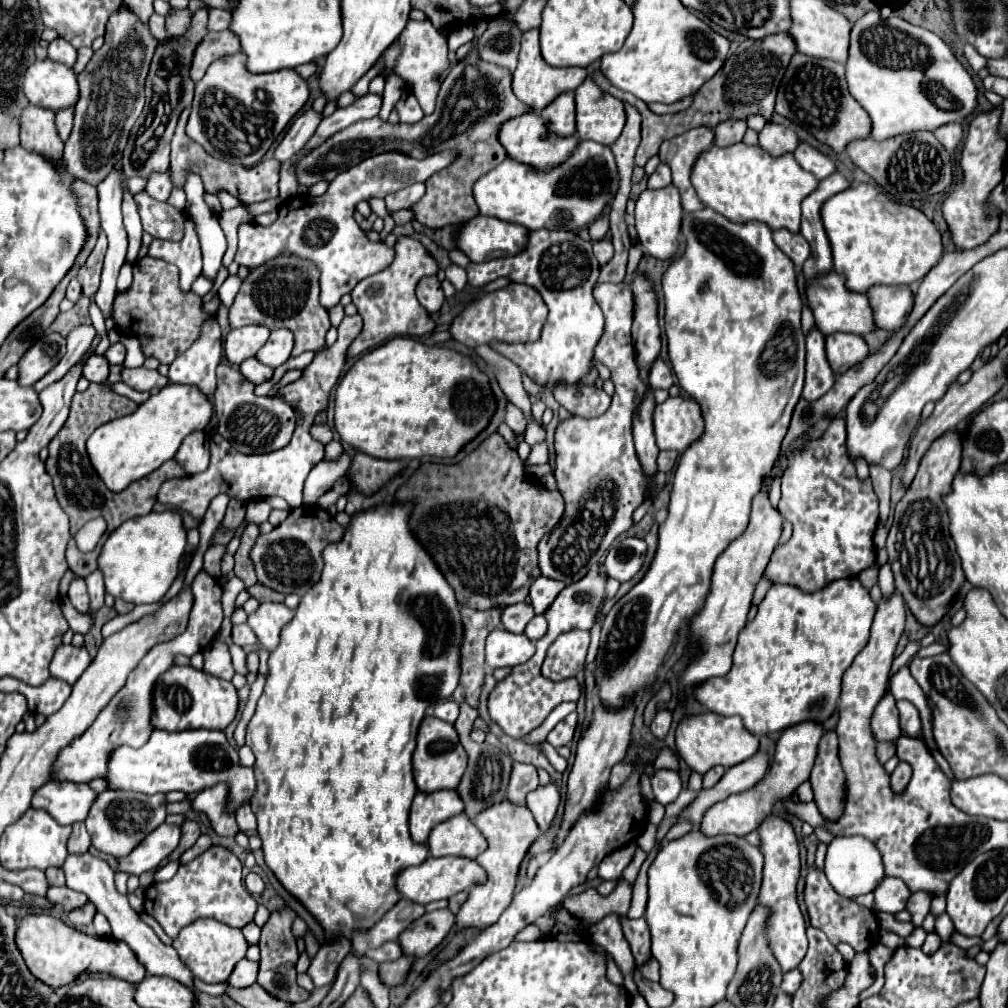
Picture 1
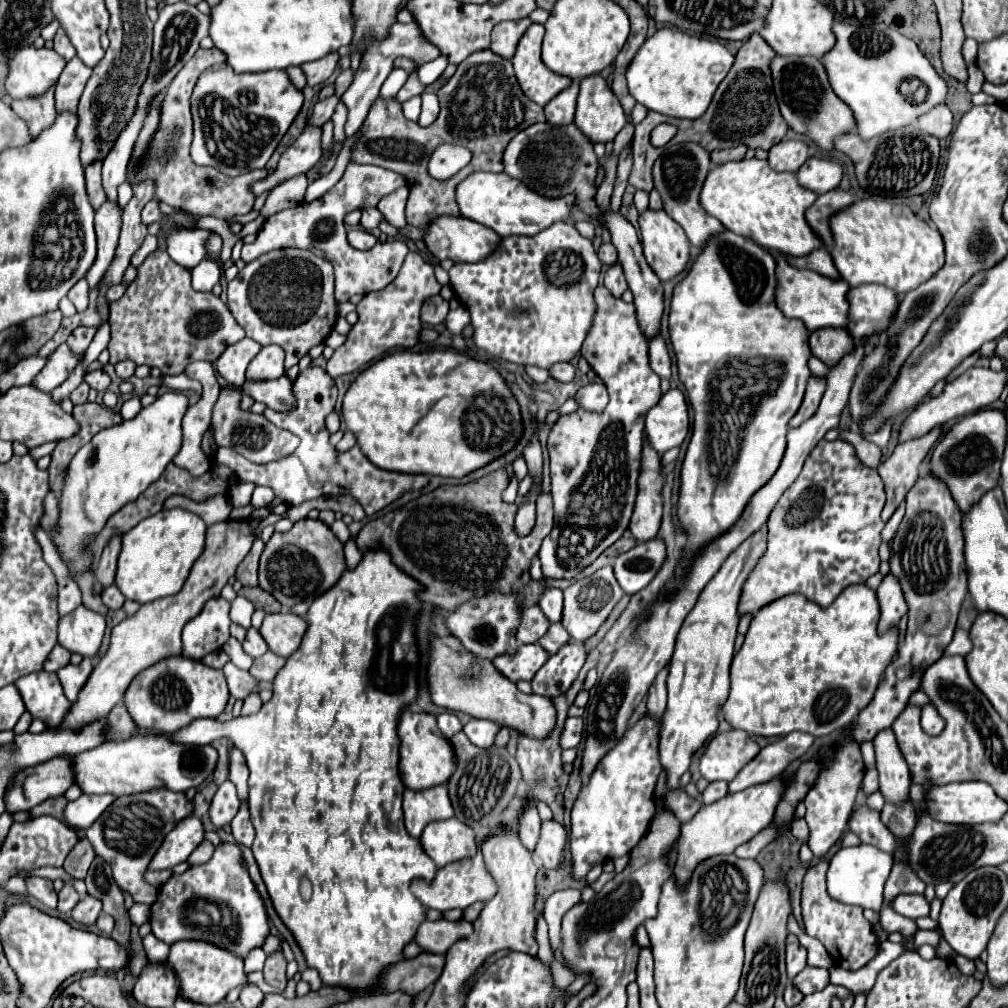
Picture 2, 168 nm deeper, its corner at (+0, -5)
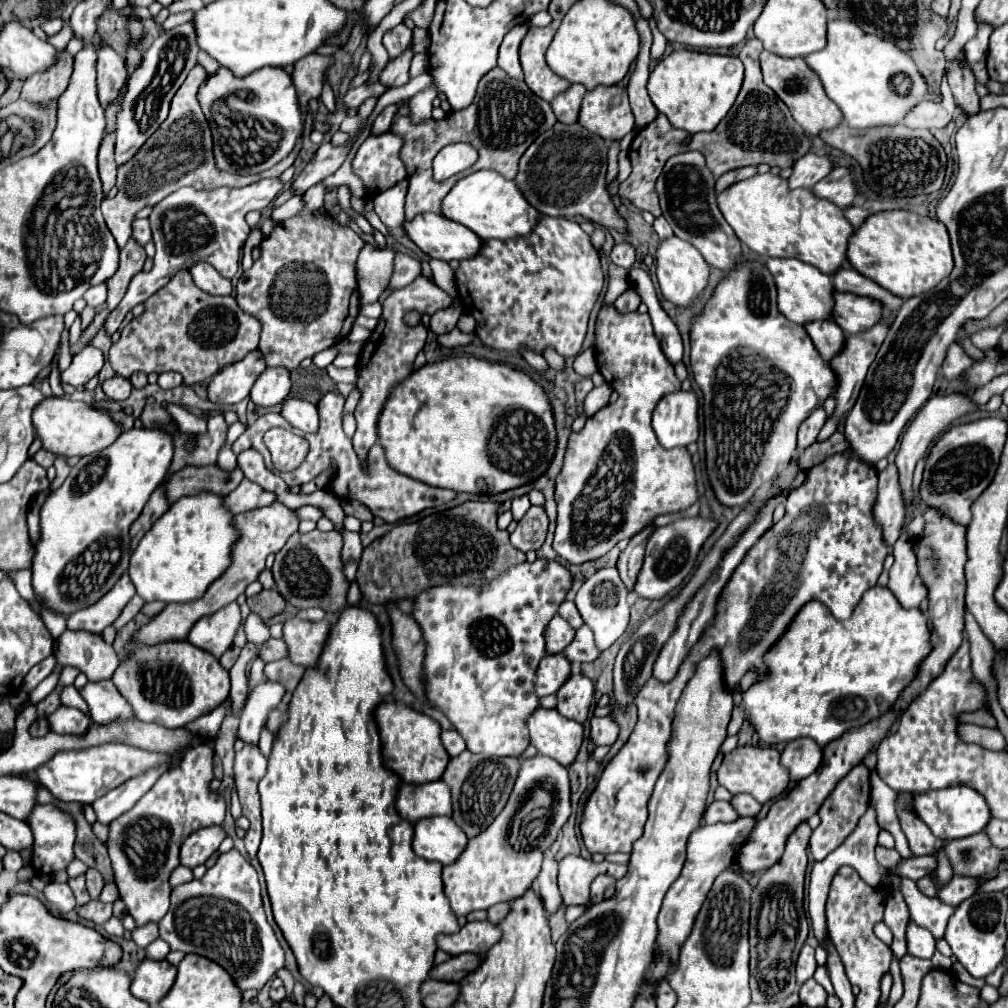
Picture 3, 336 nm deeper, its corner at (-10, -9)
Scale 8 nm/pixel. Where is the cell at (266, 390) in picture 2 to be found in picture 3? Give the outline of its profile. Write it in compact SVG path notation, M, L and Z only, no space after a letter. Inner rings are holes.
M298 398L284 400L282 416L302 432L316 432L318 430L318 410L314 404Z

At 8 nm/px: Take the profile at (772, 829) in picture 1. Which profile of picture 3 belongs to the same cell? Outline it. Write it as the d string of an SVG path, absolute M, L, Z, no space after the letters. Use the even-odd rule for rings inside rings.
M804 944L802 952L800 952L800 958L796 962L796 980L798 980L798 984L804 984L808 978L812 978L814 970L816 970L814 948L808 946L808 944Z

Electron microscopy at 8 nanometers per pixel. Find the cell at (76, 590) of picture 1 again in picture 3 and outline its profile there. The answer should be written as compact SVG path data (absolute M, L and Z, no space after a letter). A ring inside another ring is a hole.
M66 630L54 644L54 656L60 666L74 666L88 676L88 680L112 678L120 664L118 654L100 634L84 630Z

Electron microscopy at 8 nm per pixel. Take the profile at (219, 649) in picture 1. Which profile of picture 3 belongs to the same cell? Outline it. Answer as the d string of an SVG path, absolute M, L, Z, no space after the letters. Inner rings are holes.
M264 682L252 690L240 720L238 740L242 740L244 744L258 744L260 730L264 726L268 712L280 704L284 692L286 690L278 682Z

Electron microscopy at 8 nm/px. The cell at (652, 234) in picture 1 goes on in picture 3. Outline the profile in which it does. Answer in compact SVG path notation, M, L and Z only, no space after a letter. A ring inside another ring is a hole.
M674 236L670 240L664 240L656 252L656 274L664 298L678 308L688 308L700 298L700 294L708 286L710 266L692 244Z

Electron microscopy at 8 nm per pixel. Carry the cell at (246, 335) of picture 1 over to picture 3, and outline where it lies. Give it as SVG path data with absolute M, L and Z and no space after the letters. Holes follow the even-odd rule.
M260 350L246 354L240 362L226 366L208 384L208 400L218 404L238 404L248 398L252 384L264 372L264 356Z

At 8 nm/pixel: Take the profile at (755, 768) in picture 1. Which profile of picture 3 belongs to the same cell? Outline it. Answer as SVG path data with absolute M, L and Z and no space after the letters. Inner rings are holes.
M798 738L786 744L780 762L784 768L788 768L790 780L800 782L820 766L822 748L810 738Z

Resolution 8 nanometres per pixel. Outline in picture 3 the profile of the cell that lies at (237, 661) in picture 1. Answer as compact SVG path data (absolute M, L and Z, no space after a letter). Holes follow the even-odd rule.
M244 746L234 760L234 778L236 778L236 794L242 804L242 814L250 820L250 830L244 836L244 844L250 858L256 856L262 838L260 796L256 786L264 778L264 774L266 774L266 758L260 754L256 746Z

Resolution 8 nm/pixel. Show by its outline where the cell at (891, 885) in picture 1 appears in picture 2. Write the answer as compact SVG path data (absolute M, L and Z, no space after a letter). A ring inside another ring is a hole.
M898 894L896 898L890 900L890 908L894 908L898 914L902 914L906 918L928 916L928 912L930 912L926 898L920 894Z

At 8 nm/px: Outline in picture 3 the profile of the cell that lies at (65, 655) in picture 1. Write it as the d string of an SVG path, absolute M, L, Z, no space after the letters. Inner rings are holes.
M112 680L88 682L80 694L90 706L92 720L102 726L112 724L114 720L136 720L130 704L122 698L118 688L114 688Z

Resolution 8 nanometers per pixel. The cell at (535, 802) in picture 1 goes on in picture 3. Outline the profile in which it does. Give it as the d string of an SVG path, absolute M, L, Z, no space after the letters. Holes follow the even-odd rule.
M566 856L560 862L560 874L558 874L558 886L564 898L566 906L584 906L588 910L592 906L590 900L590 882L598 876L608 872L618 880L626 874L626 866L616 866L616 864L594 864L586 862L582 856Z

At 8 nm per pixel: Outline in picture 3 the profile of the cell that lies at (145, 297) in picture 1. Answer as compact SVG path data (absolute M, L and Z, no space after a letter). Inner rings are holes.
M188 270L160 288L146 302L146 312L134 318L124 330L118 344L112 344L108 362L116 374L130 378L134 372L180 372L184 384L206 382L224 366L242 360L258 348L260 324L256 316L242 312L232 296L210 296L202 292Z

